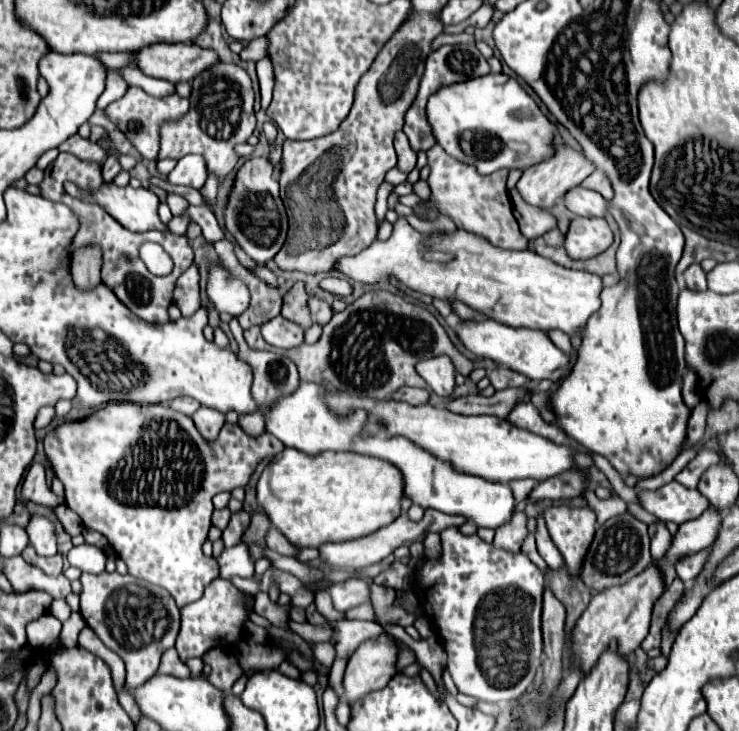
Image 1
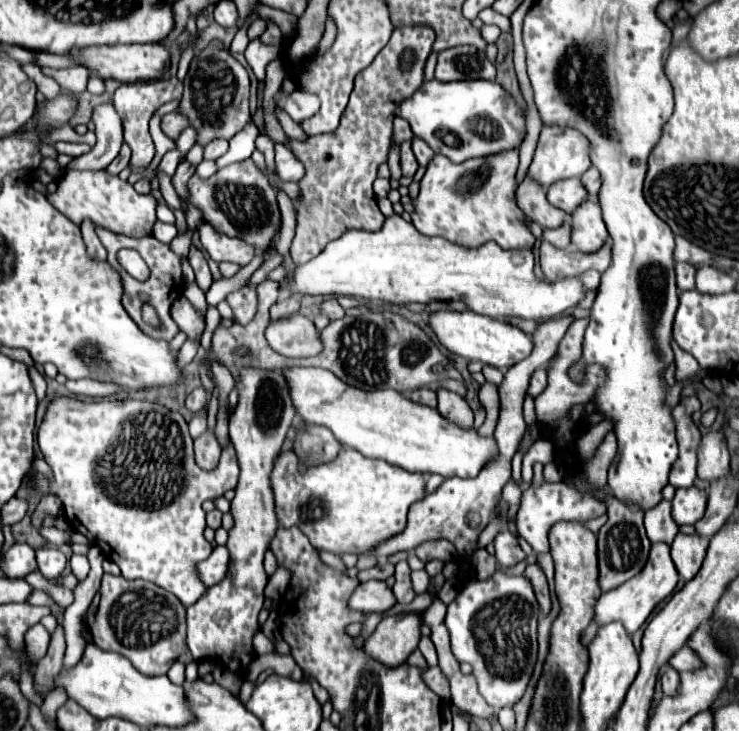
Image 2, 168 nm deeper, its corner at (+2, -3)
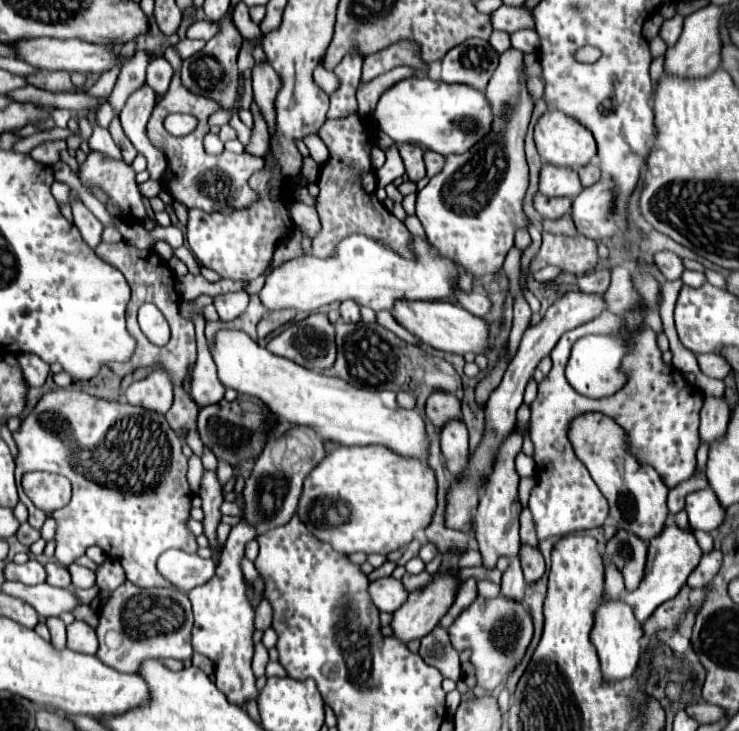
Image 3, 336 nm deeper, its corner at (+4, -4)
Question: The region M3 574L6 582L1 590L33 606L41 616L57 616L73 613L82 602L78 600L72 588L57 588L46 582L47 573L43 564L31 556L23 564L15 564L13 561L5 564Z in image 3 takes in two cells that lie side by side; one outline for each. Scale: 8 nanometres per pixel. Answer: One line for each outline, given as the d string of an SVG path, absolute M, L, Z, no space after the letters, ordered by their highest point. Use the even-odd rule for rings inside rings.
M32 556L23 564L15 564L11 561L5 565L3 574L6 581L19 581L26 585L36 585L43 584L47 580L45 566Z
M6 581L1 590L33 606L41 616L57 616L60 614L73 613L82 602L78 600L72 588L57 588L47 582L36 585L26 585L19 581Z

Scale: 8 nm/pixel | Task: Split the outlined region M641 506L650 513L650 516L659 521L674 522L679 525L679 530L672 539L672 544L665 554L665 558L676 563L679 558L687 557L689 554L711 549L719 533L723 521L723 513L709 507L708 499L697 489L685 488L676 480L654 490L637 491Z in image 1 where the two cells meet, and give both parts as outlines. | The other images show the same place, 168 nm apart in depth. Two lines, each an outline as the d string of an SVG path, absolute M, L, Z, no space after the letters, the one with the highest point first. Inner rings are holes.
M676 480L654 490L637 491L641 506L659 521L682 525L699 518L709 507L708 499L697 489L685 488Z
M708 507L699 518L679 525L679 530L673 537L665 558L676 563L679 558L711 549L718 536L719 528L721 528L723 515L717 509Z

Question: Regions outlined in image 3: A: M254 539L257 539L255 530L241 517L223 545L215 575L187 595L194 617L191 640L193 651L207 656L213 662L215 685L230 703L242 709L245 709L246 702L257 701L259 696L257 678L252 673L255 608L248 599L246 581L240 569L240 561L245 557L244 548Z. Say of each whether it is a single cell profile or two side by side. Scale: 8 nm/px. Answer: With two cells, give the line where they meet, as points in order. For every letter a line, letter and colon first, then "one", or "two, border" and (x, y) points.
A: one

